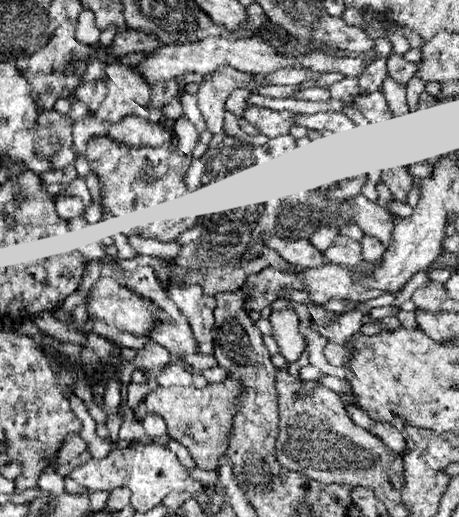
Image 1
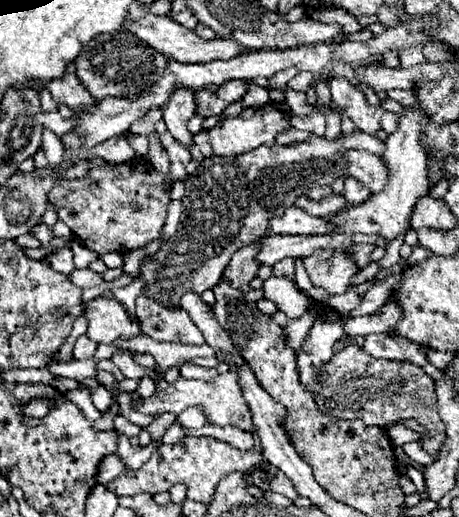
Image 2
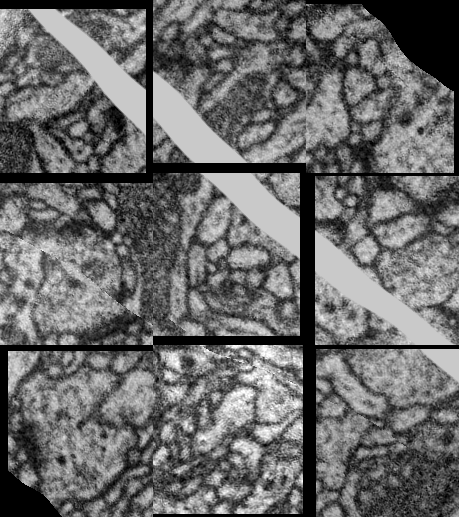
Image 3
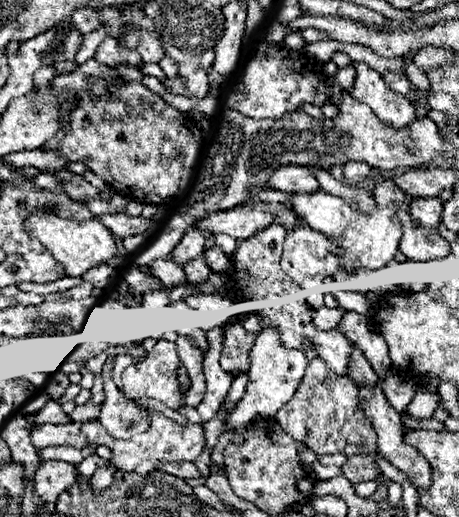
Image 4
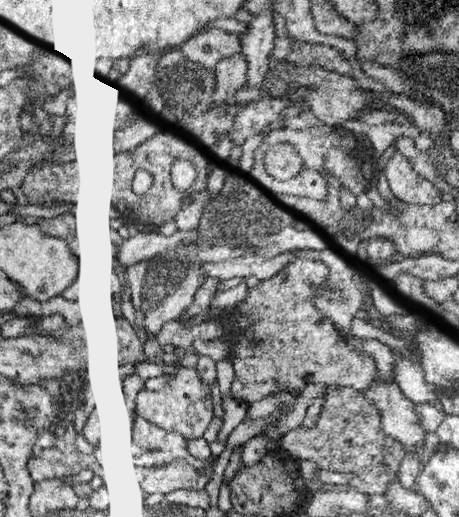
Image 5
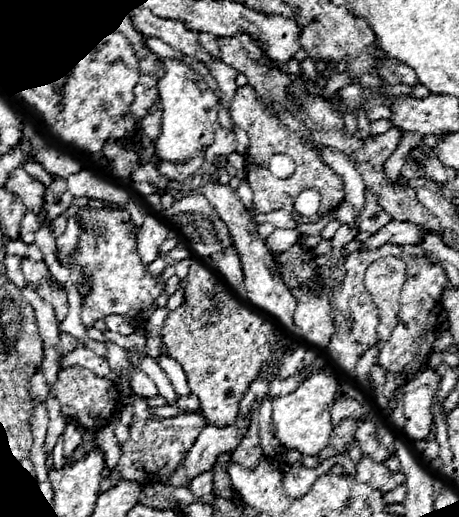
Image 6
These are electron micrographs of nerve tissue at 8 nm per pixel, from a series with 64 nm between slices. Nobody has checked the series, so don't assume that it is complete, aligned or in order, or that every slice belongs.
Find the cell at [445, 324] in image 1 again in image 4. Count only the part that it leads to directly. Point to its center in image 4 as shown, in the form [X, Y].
[419, 247]

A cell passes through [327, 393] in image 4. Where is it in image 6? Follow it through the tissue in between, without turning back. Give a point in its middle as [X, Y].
[155, 445]

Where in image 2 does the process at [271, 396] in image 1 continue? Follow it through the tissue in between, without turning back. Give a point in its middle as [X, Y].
[355, 463]

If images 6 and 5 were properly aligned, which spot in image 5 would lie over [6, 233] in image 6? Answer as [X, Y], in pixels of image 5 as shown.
[70, 502]

